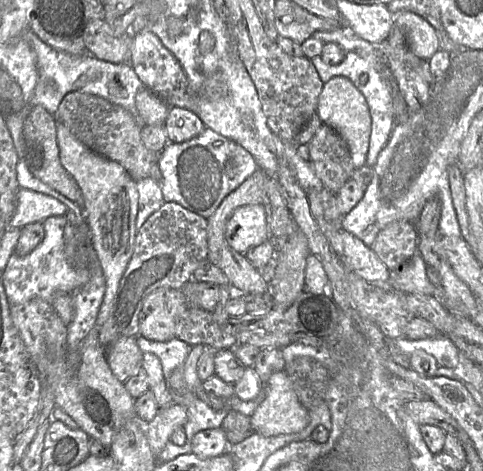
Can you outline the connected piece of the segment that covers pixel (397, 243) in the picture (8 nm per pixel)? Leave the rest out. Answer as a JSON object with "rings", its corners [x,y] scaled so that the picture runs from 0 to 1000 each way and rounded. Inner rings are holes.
{"rings":[[[814,469],[785,490],[766,527],[814,580],[865,535],[865,510],[867,497],[857,473]]]}

